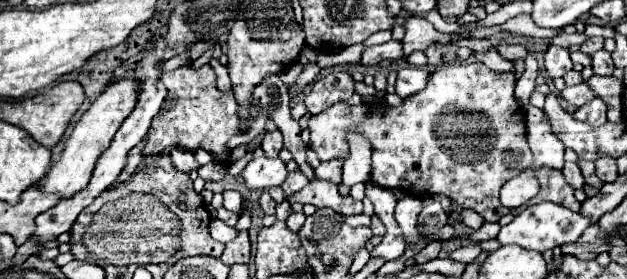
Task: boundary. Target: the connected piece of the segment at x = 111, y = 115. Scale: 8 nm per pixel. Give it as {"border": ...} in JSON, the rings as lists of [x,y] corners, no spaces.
{"border":[[[128,77],[128,79],[120,79],[120,81],[110,83],[98,95],[98,99],[90,105],[90,109],[74,125],[74,131],[72,131],[70,139],[66,141],[66,147],[62,151],[60,161],[44,177],[44,181],[46,181],[42,185],[44,193],[60,193],[62,197],[72,197],[74,193],[82,191],[88,185],[88,181],[92,177],[92,171],[94,171],[94,165],[96,165],[96,159],[110,147],[110,143],[114,139],[114,133],[120,129],[122,121],[136,107],[140,89],[142,89],[142,81],[136,79],[136,77]]]}

